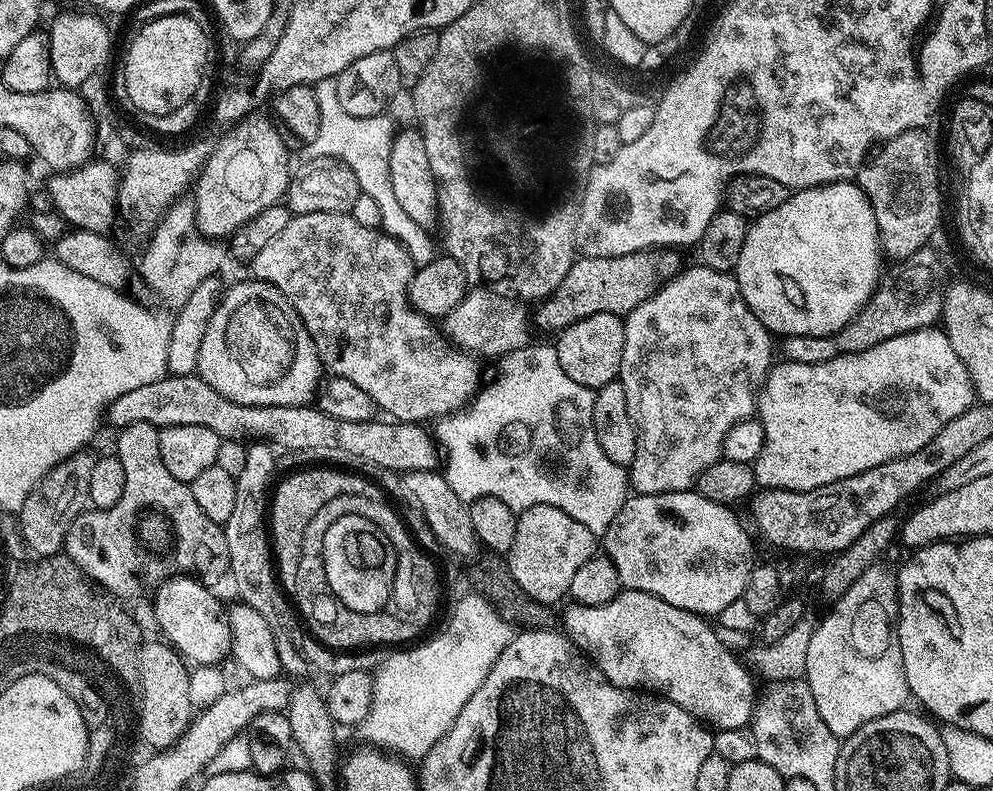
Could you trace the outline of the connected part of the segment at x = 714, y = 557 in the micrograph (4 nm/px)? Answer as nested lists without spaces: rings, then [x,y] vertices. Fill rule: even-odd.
[[[695,490],[667,492],[666,494],[650,494],[649,496],[639,494],[629,495],[622,506],[622,510],[618,510],[618,515],[614,517],[614,522],[610,522],[610,526],[605,530],[602,537],[603,551],[614,562],[614,566],[618,566],[621,589],[629,592],[654,594],[658,598],[662,598],[662,602],[670,602],[670,606],[678,606],[678,610],[693,612],[695,616],[705,618],[719,617],[720,612],[725,611],[735,599],[743,597],[746,586],[750,582],[752,569],[755,568],[758,563],[756,548],[752,545],[752,540],[748,537],[748,532],[744,529],[743,522],[732,512],[735,511],[733,511],[729,505],[710,502],[710,498],[702,498]]]

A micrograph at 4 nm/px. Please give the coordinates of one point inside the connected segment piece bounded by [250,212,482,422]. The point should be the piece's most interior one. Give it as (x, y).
(349, 283)

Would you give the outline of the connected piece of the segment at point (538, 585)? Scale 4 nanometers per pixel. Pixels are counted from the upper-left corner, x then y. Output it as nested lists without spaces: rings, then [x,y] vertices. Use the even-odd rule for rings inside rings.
[[[535,504],[525,512],[519,513],[516,518],[516,533],[514,534],[514,546],[506,553],[508,569],[539,604],[556,606],[560,599],[568,596],[570,581],[574,574],[591,556],[597,555],[598,538],[582,522],[570,518],[560,508],[549,504]]]

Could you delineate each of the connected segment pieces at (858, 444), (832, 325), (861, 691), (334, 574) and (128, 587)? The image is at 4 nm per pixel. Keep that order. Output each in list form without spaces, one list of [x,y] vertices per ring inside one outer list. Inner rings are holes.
[[[939,327],[919,328],[906,334],[898,334],[898,338],[890,338],[886,342],[878,342],[878,346],[870,346],[870,350],[862,350],[858,354],[846,354],[838,358],[830,358],[817,364],[799,364],[798,362],[776,362],[769,368],[764,383],[758,393],[758,419],[764,427],[764,445],[762,454],[754,462],[756,483],[760,488],[817,488],[830,482],[838,482],[842,478],[850,478],[854,474],[862,474],[862,470],[870,470],[870,466],[878,466],[882,462],[890,462],[894,458],[902,458],[906,454],[914,454],[914,450],[922,450],[950,418],[958,418],[971,408],[974,403],[972,391],[972,375],[966,370],[962,358],[954,354],[954,346],[950,346],[950,338]]]
[[[840,180],[837,184],[819,184],[817,188],[802,188],[793,191],[786,198],[786,202],[782,202],[782,206],[759,213],[749,223],[746,242],[742,246],[742,254],[738,257],[734,275],[738,286],[742,290],[742,298],[746,298],[746,306],[750,306],[750,310],[754,310],[754,314],[767,326],[769,332],[780,338],[797,336],[798,334],[829,336],[838,330],[842,330],[842,326],[850,323],[868,304],[868,300],[872,297],[872,293],[876,291],[876,285],[879,284],[882,275],[880,256],[882,257],[882,245],[878,222],[874,218],[874,210],[870,206],[866,194],[860,188],[859,183]]]
[[[888,568],[867,569],[842,595],[824,621],[815,625],[806,653],[805,677],[822,720],[836,737],[854,734],[866,722],[901,711],[910,700],[897,623],[898,580]]]
[[[361,516],[338,518],[326,530],[324,573],[333,596],[358,611],[378,611],[389,603],[395,578],[396,552],[383,528]]]
[[[134,422],[129,428],[119,429],[116,440],[116,448],[114,454],[122,462],[122,466],[126,470],[126,487],[122,489],[122,498],[118,498],[118,502],[114,502],[114,506],[109,508],[92,508],[81,512],[78,518],[74,518],[74,522],[70,526],[70,530],[64,539],[63,551],[73,560],[81,569],[83,575],[89,581],[95,582],[105,592],[113,592],[114,595],[121,598],[127,596],[144,596],[155,593],[161,585],[167,583],[168,580],[177,577],[191,577],[200,581],[201,584],[209,586],[215,585],[215,580],[220,580],[229,575],[228,570],[228,547],[226,546],[226,534],[223,527],[214,522],[210,522],[210,518],[206,518],[206,514],[202,514],[198,502],[194,502],[194,494],[189,485],[178,482],[178,478],[174,478],[174,474],[170,474],[170,470],[166,470],[166,465],[162,462],[162,453],[158,450],[158,438],[160,437],[160,429],[155,428],[152,424],[146,422]]]

